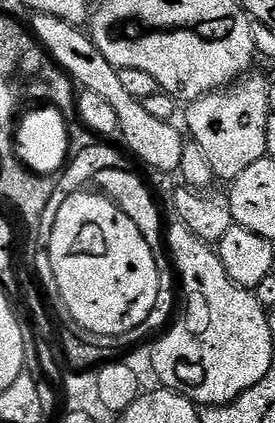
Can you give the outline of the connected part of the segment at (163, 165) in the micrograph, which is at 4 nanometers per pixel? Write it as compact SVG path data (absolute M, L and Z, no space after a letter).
M92 53L92 69L96 69L96 81L88 81L88 91L100 95L117 113L119 136L124 136L128 149L140 161L145 161L152 169L161 169L164 173L176 173L182 163L185 138L180 138L178 130L172 123L159 121L150 108L143 109L136 97L126 91L121 74L101 53Z

